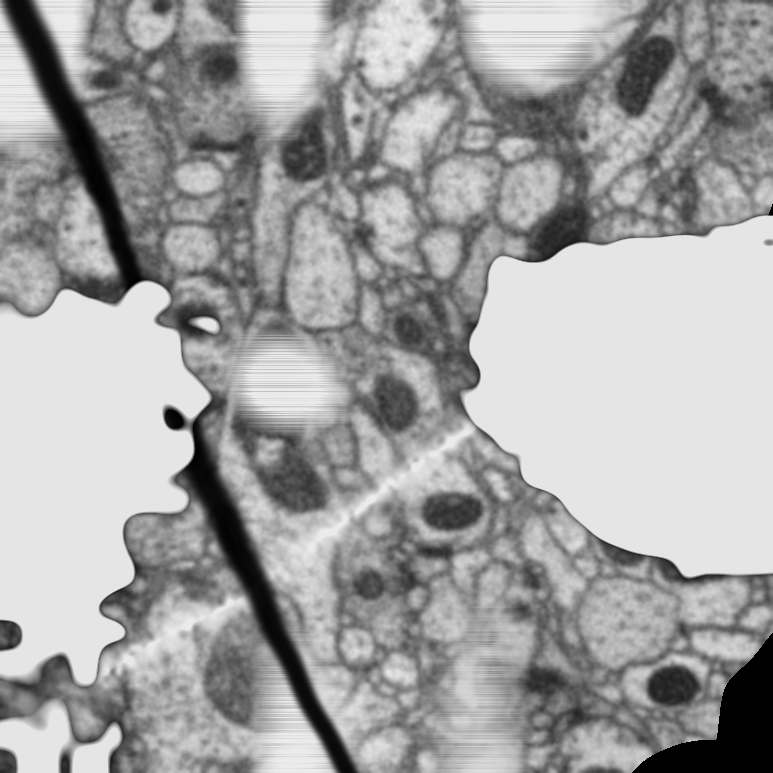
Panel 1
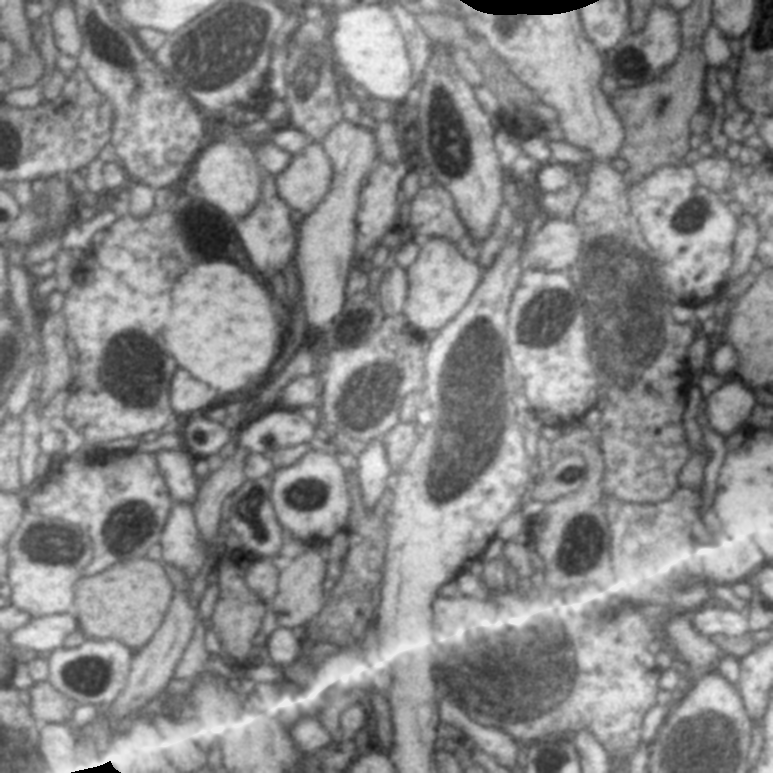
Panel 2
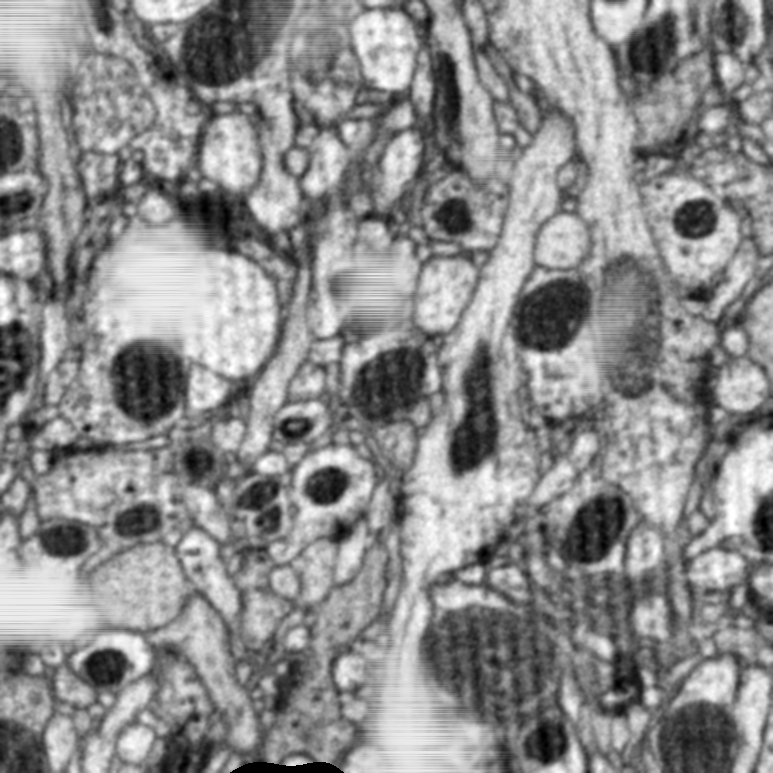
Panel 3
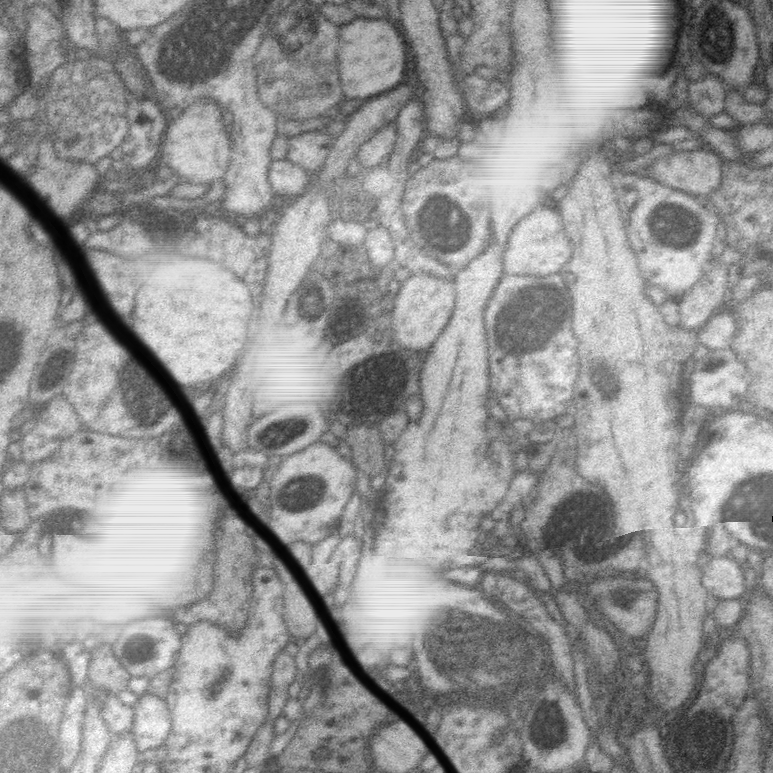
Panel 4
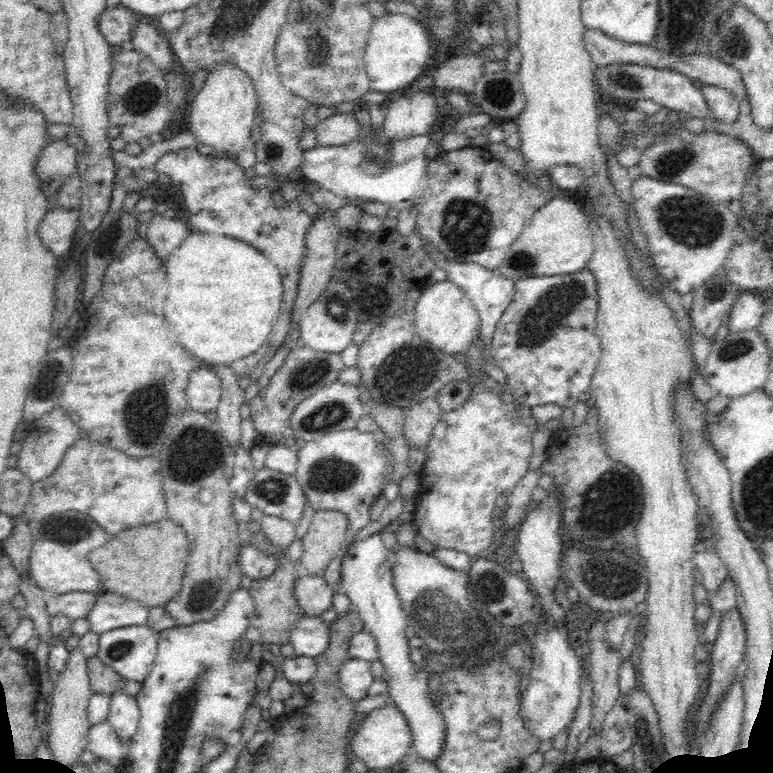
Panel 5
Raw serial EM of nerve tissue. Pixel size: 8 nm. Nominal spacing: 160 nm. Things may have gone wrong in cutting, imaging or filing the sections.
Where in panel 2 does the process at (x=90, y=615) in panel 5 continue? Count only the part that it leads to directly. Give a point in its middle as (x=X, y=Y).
(x=46, y=633)

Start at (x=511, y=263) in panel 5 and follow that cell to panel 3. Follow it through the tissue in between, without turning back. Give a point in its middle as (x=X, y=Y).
(x=565, y=240)

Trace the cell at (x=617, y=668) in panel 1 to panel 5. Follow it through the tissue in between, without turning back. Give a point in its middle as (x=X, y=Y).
(x=148, y=564)

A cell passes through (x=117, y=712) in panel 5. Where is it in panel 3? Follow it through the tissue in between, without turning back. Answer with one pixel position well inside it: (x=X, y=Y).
(x=135, y=745)

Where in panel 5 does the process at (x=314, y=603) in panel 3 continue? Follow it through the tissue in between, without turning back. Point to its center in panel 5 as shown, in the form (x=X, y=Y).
(x=327, y=532)

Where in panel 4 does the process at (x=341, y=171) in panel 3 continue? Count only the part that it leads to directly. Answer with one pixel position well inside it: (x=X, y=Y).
(x=310, y=150)

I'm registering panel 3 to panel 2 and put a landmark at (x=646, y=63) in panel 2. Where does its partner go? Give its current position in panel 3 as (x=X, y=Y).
(x=655, y=60)

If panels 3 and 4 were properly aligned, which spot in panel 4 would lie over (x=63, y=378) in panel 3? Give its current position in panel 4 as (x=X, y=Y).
(x=67, y=364)

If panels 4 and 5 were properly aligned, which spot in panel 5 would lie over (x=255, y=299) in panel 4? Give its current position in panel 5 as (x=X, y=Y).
(x=283, y=288)

